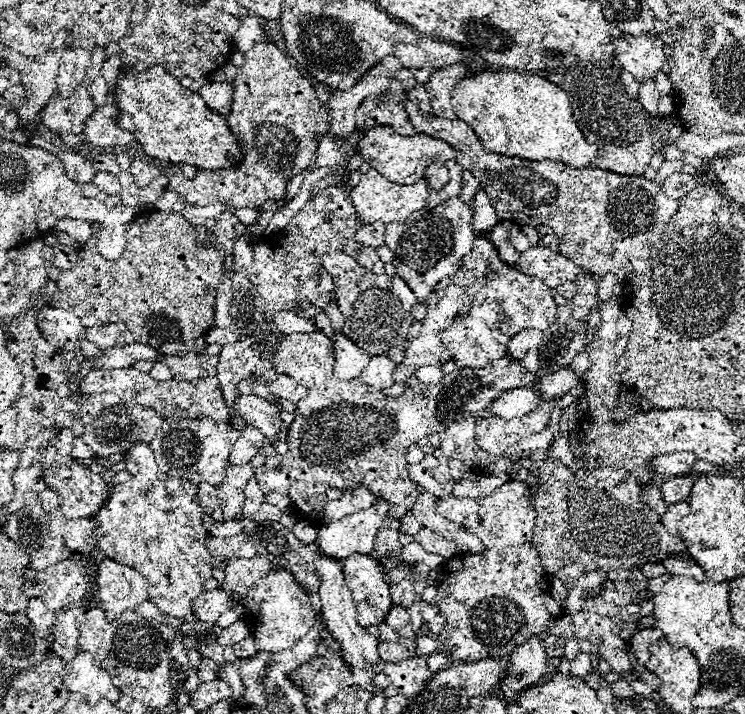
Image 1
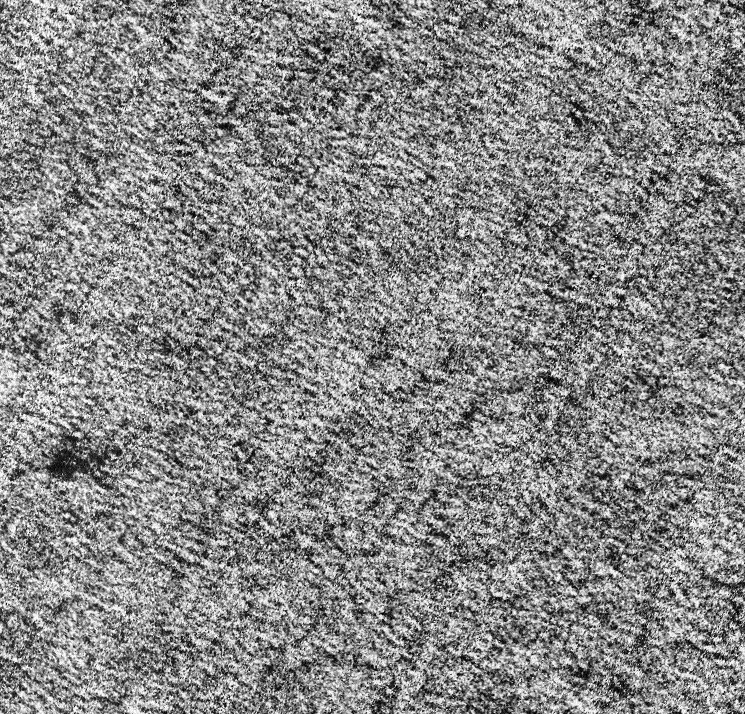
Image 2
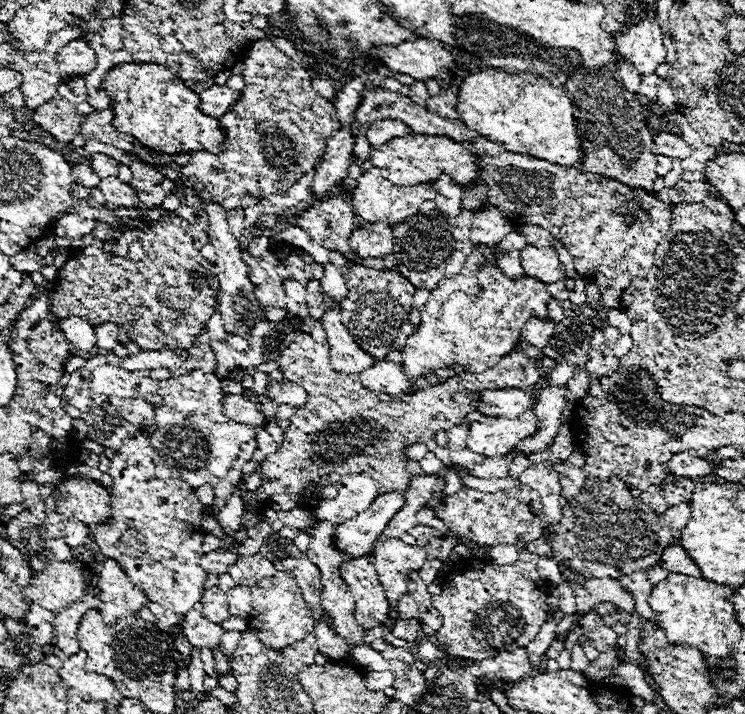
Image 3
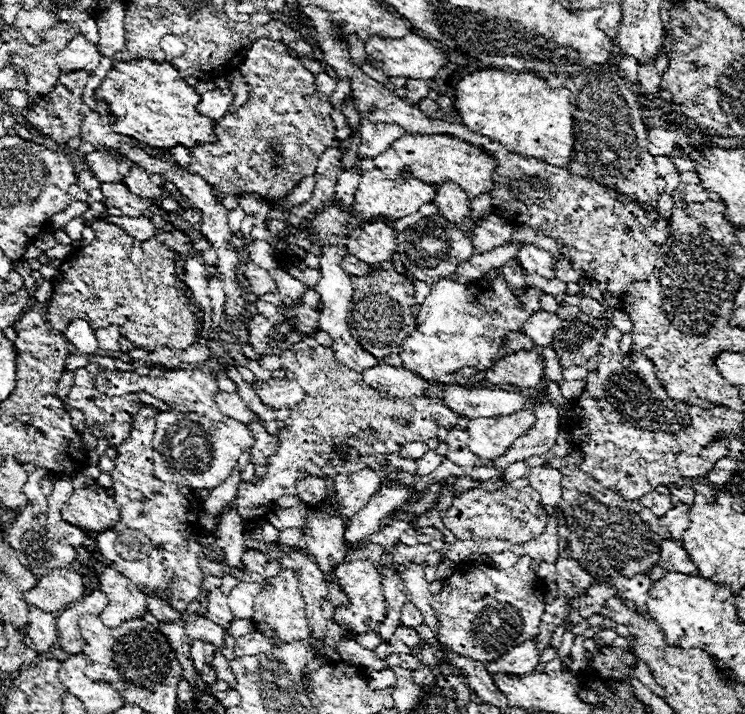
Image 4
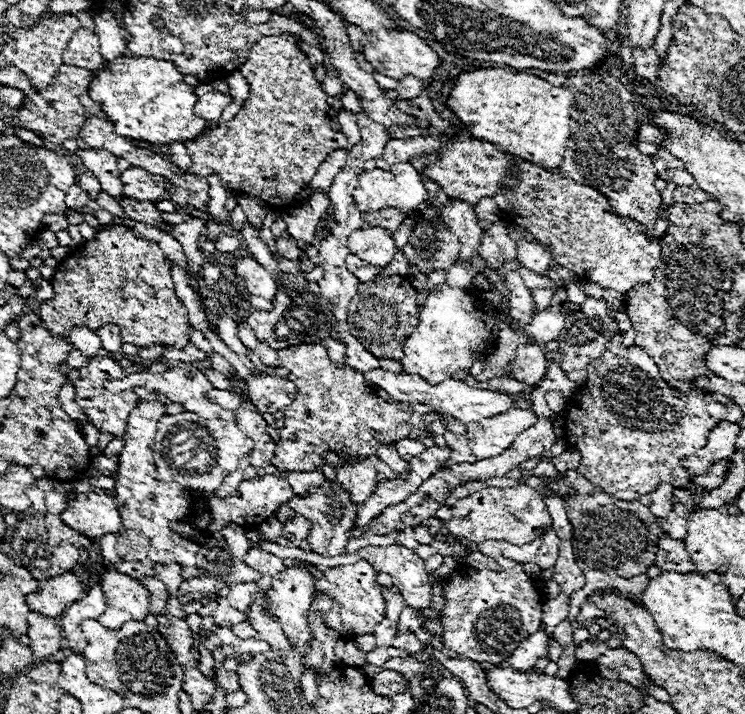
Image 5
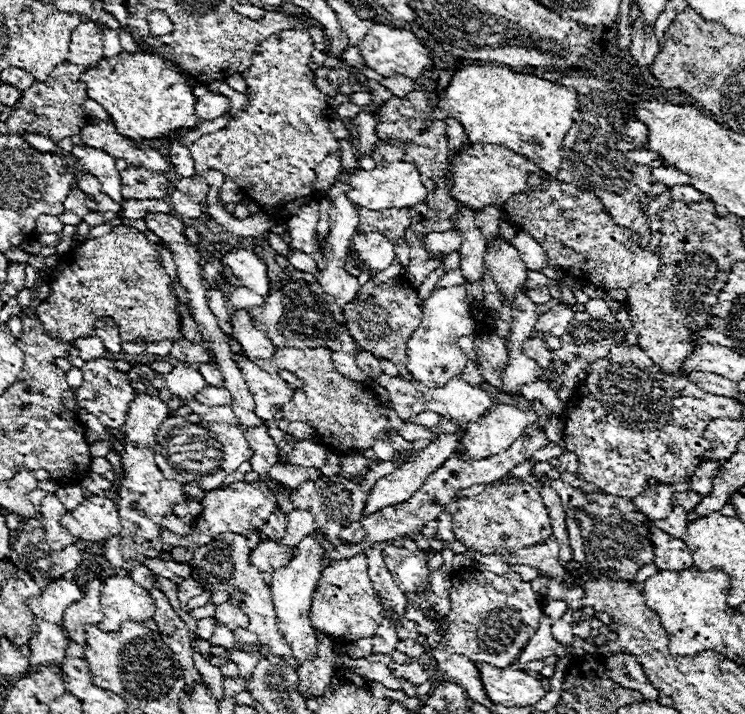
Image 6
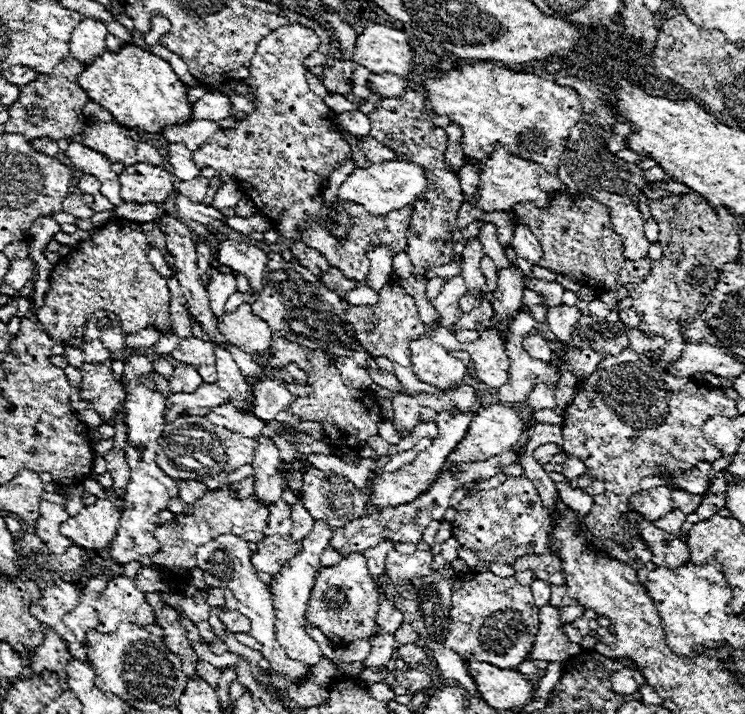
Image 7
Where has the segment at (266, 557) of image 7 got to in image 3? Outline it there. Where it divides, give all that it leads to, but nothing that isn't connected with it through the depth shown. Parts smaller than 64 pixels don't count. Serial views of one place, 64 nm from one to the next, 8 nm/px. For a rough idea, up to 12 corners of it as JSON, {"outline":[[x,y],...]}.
{"outline":[[256,554],[236,560],[226,572],[238,586],[256,586],[274,576],[270,560]]}

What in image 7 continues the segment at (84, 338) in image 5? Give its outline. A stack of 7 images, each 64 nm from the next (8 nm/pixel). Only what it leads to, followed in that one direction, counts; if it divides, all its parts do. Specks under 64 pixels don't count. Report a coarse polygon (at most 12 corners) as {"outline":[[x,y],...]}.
{"outline":[[82,340],[86,362],[108,362],[110,352],[100,340]]}

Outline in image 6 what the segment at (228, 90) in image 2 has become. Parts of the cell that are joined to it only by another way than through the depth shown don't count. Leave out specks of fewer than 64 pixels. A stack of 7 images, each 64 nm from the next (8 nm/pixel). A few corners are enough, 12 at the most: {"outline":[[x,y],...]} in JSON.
{"outline":[[206,92],[196,100],[200,120],[216,120],[230,98]]}

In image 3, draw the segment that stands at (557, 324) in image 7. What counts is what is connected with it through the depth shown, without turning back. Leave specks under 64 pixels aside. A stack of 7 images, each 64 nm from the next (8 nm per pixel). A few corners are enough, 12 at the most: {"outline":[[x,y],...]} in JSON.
{"outline":[[528,320],[522,342],[544,348],[554,332],[554,324]]}

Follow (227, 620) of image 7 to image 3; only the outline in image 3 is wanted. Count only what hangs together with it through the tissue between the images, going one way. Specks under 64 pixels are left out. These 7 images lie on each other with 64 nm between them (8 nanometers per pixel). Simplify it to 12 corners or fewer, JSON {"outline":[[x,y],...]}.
{"outline":[[220,588],[202,594],[202,614],[220,624],[230,616],[228,598]]}

